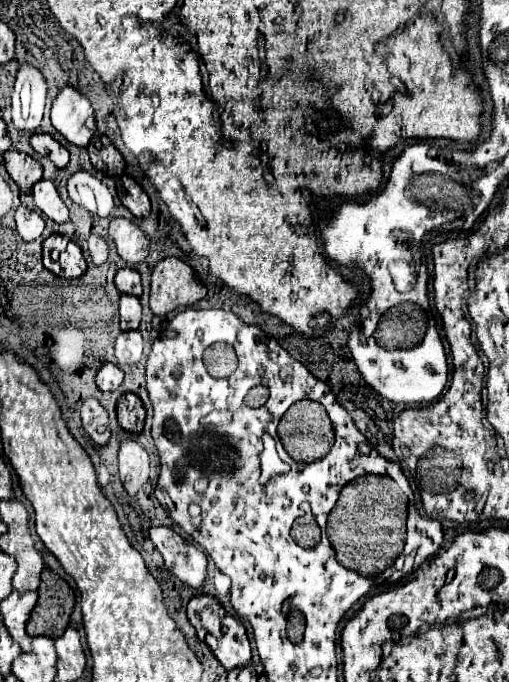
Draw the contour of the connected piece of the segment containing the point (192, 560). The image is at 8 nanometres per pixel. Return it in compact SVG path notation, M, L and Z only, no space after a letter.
M151 526L149 538L165 558L167 570L183 580L187 586L199 590L207 572L205 552L199 550L195 544L183 540L169 526Z

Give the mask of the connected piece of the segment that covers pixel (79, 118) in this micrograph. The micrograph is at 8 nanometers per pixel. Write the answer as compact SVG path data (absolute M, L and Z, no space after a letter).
M65 86L53 100L51 124L67 142L85 148L95 134L93 106L81 92Z

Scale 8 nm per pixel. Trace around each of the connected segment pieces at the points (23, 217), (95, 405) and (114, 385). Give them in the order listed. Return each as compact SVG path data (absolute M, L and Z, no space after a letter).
M19 206L19 208L15 210L15 222L17 222L17 232L19 232L19 236L21 236L25 242L31 242L31 240L41 238L43 228L45 228L43 218L41 218L35 210L29 210L27 206Z
M87 398L81 406L81 420L85 432L91 436L95 444L107 444L111 436L109 416L97 398Z
M103 364L101 370L97 372L95 380L97 380L99 390L103 390L103 392L117 390L121 386L121 382L123 382L123 372L115 364Z

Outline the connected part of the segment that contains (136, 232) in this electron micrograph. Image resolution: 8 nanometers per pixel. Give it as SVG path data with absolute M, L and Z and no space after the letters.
M113 218L111 224L109 224L109 236L115 242L117 254L125 262L137 264L137 262L143 262L147 258L147 254L149 254L149 238L131 220Z

